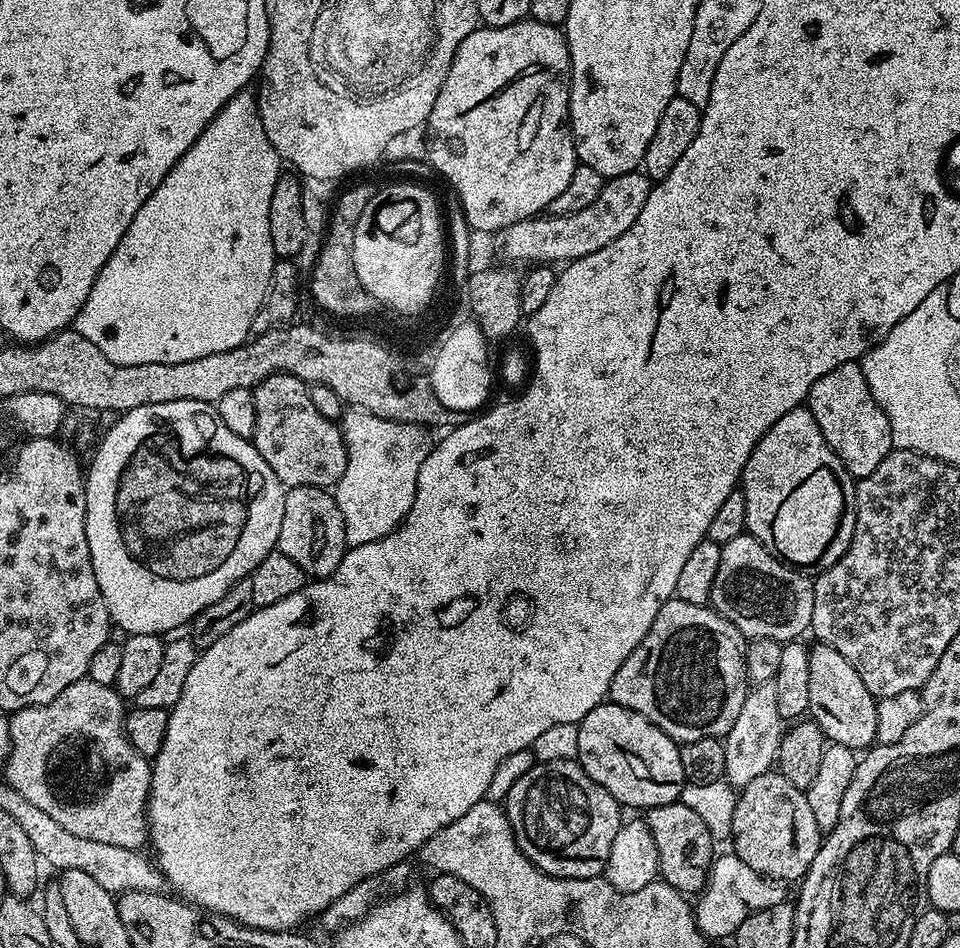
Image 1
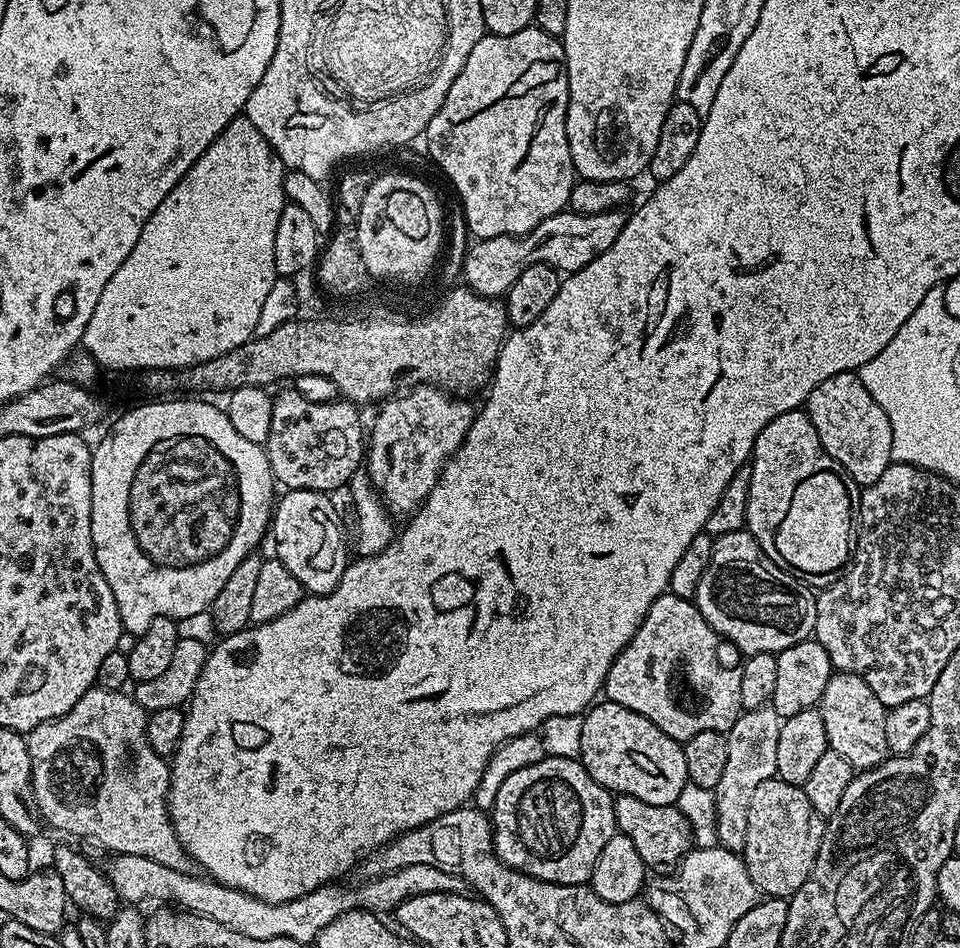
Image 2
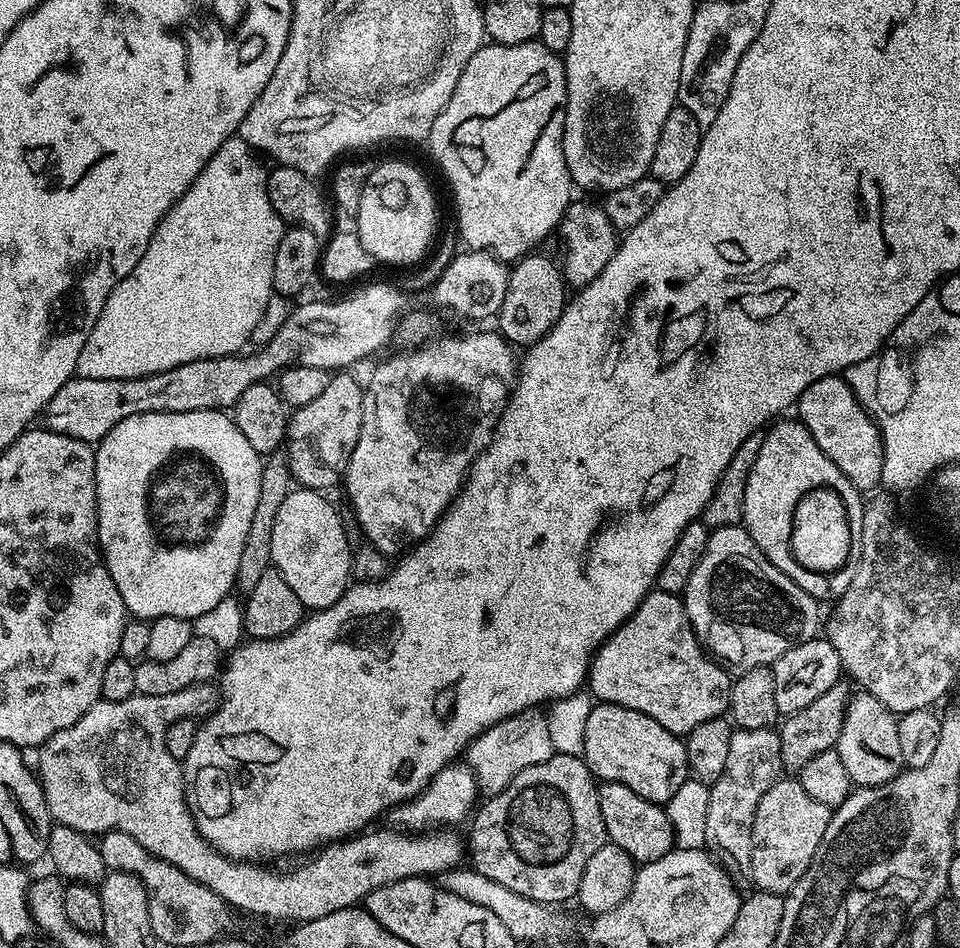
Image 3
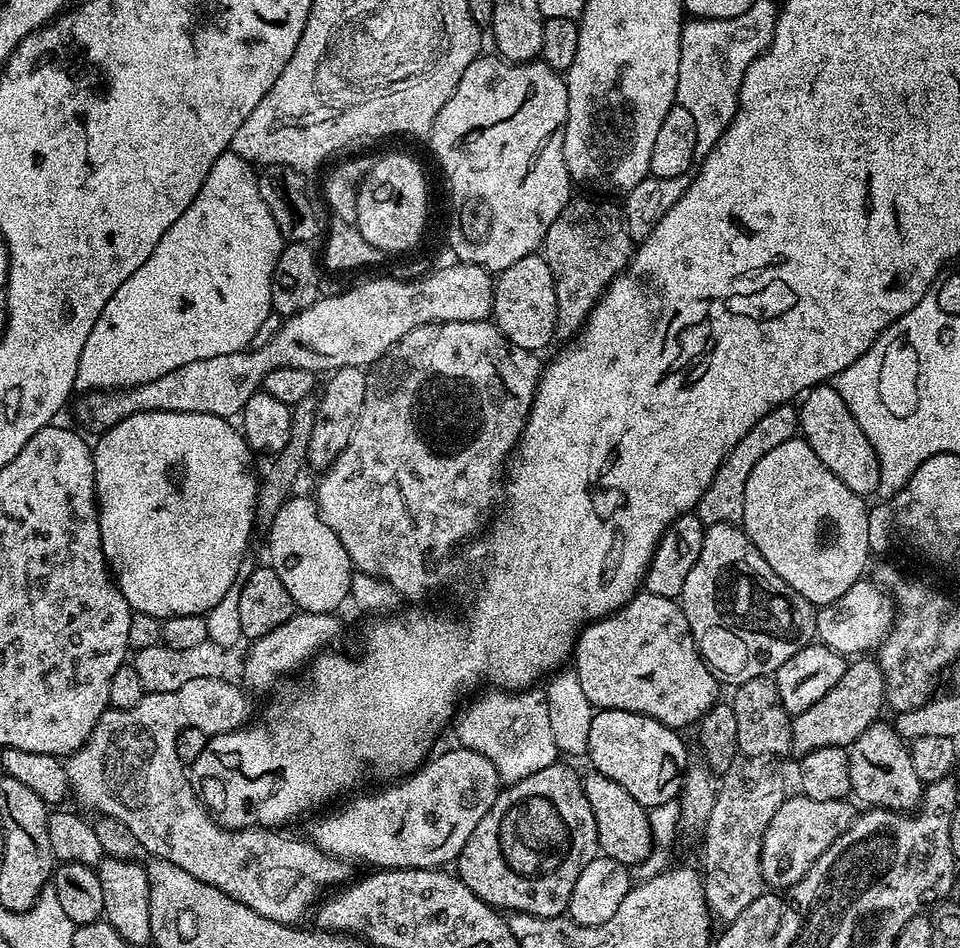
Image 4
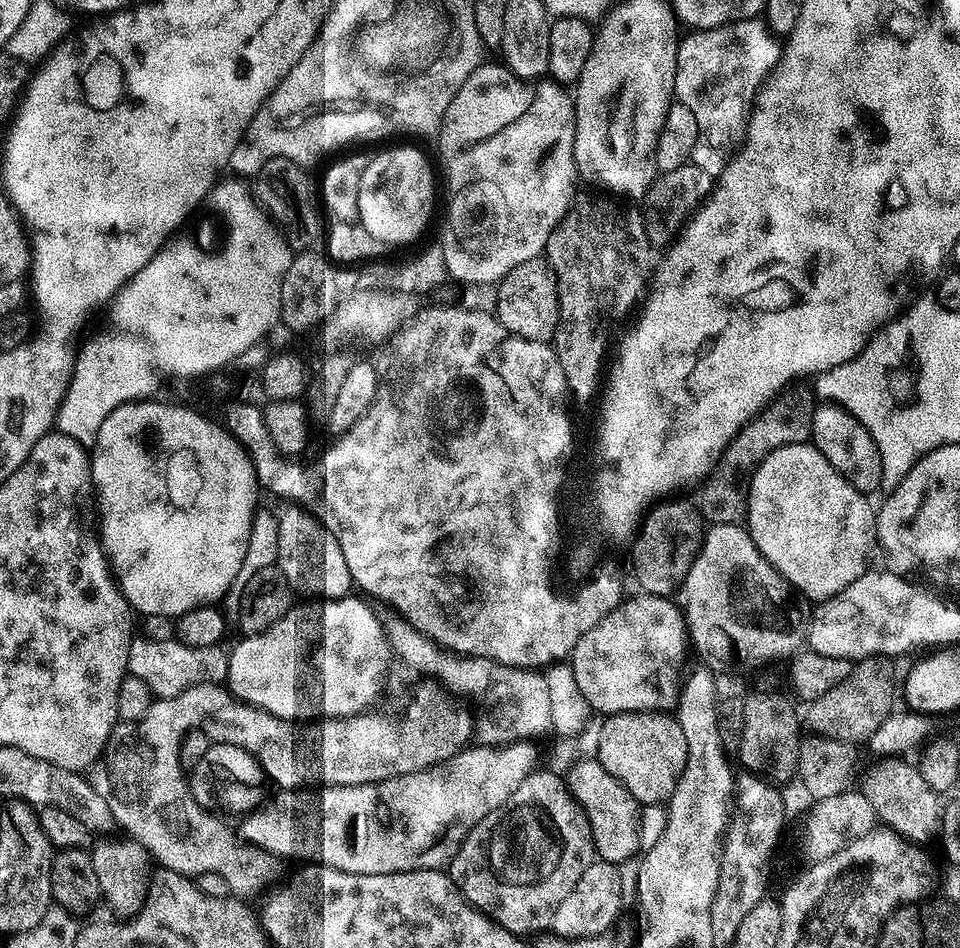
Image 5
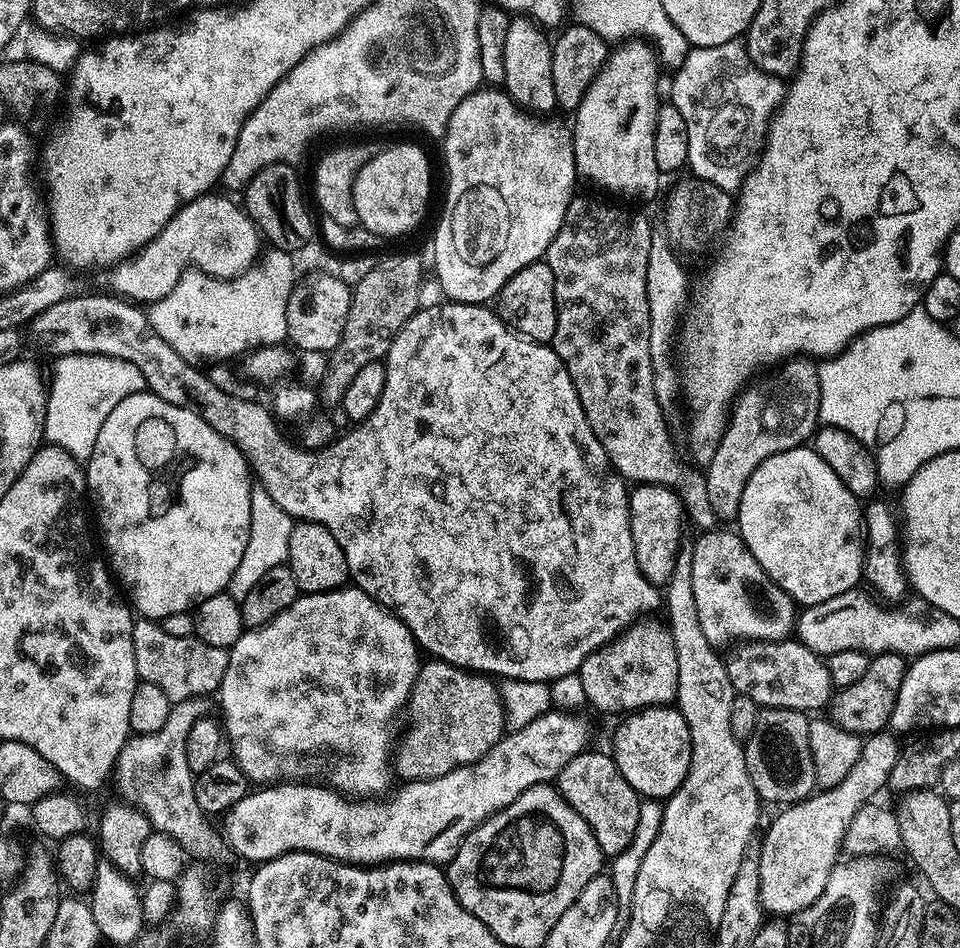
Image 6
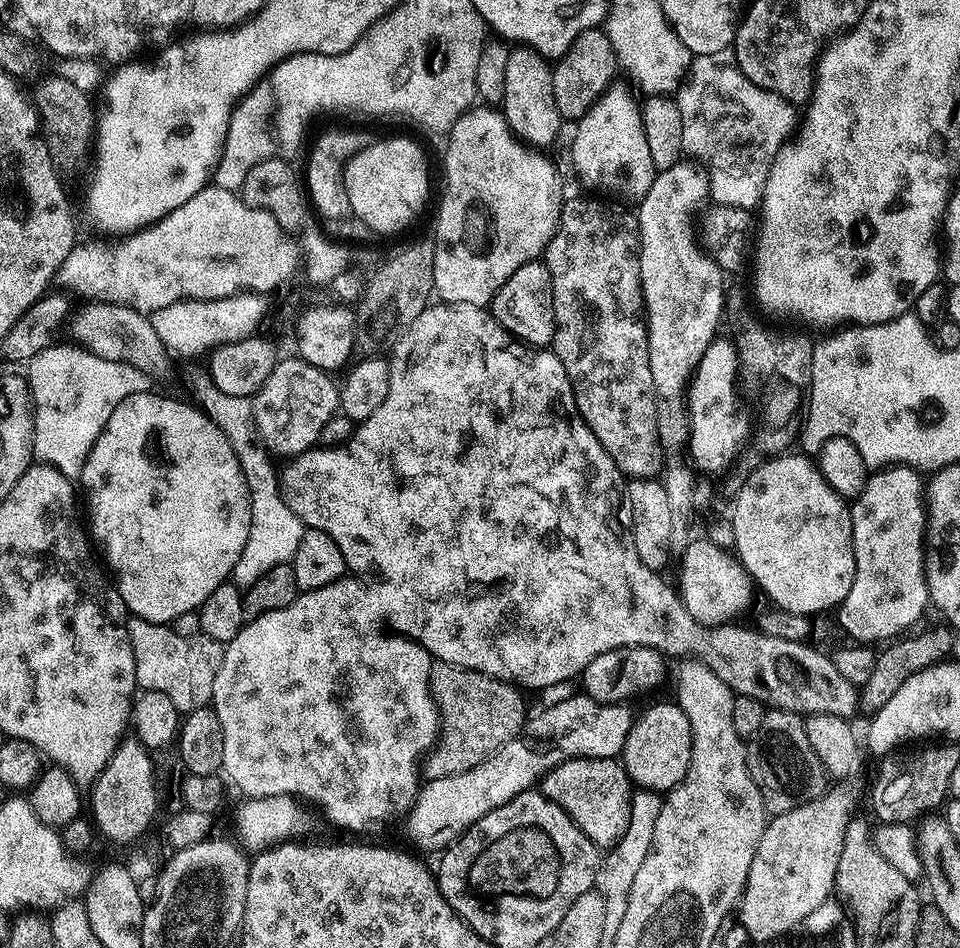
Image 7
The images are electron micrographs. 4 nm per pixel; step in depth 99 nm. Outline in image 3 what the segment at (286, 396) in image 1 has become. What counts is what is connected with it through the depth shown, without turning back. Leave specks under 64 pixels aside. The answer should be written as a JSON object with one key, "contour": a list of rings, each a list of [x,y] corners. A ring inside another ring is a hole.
{"contour":[[[340,370],[335,373],[329,379],[328,385],[326,386],[326,390],[322,390],[322,395],[318,398],[314,398],[314,402],[310,402],[307,406],[302,406],[301,408],[295,409],[288,417],[288,434],[286,437],[286,455],[288,458],[288,465],[290,466],[290,470],[292,471],[292,479],[295,481],[297,485],[301,488],[310,488],[313,490],[329,490],[328,488],[332,488],[341,483],[344,478],[344,471],[346,470],[346,466],[350,462],[350,454],[354,454],[354,446],[358,446],[358,434],[362,430],[362,410],[364,409],[364,389],[365,385],[363,383],[360,384],[358,381],[352,377],[353,373],[348,370]]]}

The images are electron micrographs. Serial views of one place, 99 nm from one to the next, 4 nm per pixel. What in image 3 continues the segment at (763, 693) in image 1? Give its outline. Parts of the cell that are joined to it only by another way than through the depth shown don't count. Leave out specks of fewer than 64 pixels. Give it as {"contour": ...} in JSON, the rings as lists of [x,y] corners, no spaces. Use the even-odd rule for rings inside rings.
{"contour":[[[772,728],[762,730],[733,731],[730,738],[730,754],[726,758],[726,770],[722,778],[708,789],[710,806],[706,806],[706,842],[704,848],[733,877],[747,877],[752,871],[752,835],[754,834],[754,814],[762,796],[776,781],[781,779],[782,746],[780,733]]]}

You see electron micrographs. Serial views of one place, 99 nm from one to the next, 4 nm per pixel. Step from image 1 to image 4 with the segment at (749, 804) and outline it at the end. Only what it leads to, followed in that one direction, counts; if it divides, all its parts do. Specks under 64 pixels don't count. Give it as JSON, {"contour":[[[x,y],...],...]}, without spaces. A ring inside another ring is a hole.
{"contour":[[[803,794],[789,795],[778,806],[766,834],[762,838],[760,865],[765,885],[772,890],[790,890],[822,858],[825,850],[840,835],[842,826],[847,826],[854,819],[854,811],[847,799],[818,802]]]}

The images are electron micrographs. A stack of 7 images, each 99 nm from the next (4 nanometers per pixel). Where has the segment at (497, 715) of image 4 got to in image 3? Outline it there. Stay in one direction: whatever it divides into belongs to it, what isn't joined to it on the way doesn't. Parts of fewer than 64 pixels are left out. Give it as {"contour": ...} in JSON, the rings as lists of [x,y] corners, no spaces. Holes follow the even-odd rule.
{"contour":[[[528,709],[500,720],[476,736],[465,749],[464,756],[475,774],[479,793],[489,797],[497,796],[522,770],[548,761],[554,755],[552,748],[547,717],[537,709]]]}

